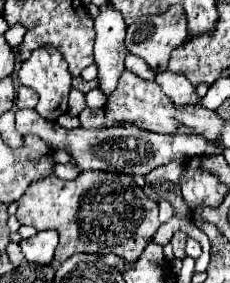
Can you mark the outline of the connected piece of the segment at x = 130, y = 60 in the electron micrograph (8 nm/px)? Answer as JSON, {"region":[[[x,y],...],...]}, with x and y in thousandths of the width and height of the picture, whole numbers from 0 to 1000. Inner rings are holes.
{"region":[[[565,187],[543,205],[543,244],[630,283],[674,283],[678,261],[639,233],[635,219]]]}

